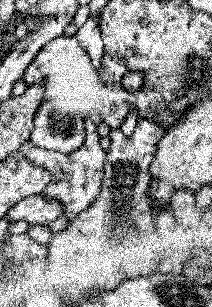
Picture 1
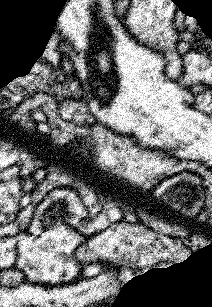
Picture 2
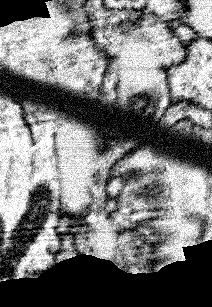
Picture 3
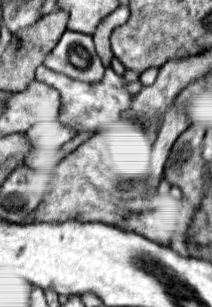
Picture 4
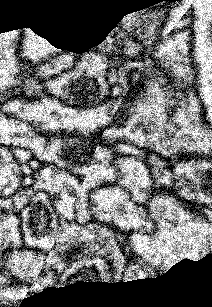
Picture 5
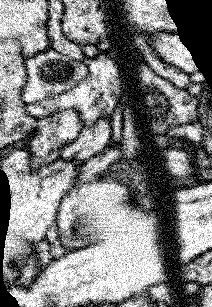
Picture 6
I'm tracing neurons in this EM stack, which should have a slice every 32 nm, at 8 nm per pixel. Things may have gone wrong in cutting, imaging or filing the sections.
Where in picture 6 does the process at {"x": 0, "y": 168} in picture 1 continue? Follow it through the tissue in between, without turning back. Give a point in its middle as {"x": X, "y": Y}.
{"x": 57, "y": 132}

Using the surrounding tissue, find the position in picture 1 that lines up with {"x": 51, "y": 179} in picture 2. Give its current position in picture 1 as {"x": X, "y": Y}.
{"x": 94, "y": 145}

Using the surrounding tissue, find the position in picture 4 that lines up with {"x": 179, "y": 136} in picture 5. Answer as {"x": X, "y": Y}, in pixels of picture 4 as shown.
{"x": 71, "y": 186}

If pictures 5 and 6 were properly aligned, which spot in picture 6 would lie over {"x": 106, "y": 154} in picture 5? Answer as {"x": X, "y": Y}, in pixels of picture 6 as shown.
{"x": 109, "y": 116}

